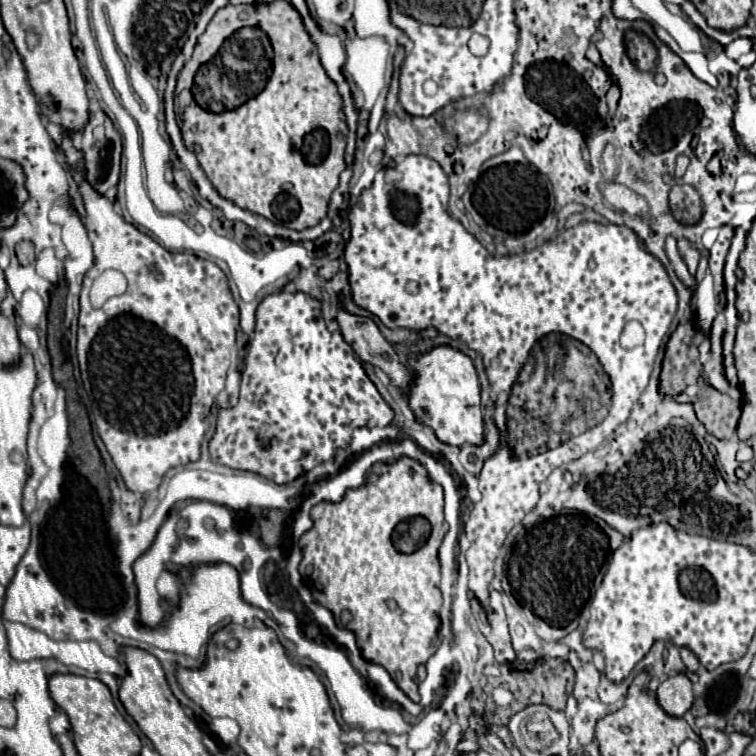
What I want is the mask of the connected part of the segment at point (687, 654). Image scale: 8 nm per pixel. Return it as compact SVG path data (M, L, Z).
M685 646L681 648L681 658L683 658L687 670L691 670L691 672L697 672L699 670L699 658L689 648L685 648Z

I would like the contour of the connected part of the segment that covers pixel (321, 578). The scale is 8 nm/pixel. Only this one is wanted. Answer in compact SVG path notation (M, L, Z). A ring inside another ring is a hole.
M401 456L393 464L377 462L373 464L369 474L369 482L355 490L347 490L341 502L319 502L317 506L313 506L313 528L299 538L299 546L303 550L299 572L309 582L315 582L315 600L321 606L329 608L337 622L343 610L351 612L351 622L347 622L345 628L355 632L363 656L375 664L385 666L387 672L393 676L395 684L413 702L419 702L417 686L425 678L423 662L435 652L439 644L437 628L441 624L441 592L437 588L435 578L431 578L429 570L439 570L437 554L447 532L447 522L443 518L443 490L439 484L433 484L429 480L423 464L407 456ZM411 516L425 516L431 522L431 536L425 542L425 548L419 548L411 554L403 554L393 546L391 534L401 520Z

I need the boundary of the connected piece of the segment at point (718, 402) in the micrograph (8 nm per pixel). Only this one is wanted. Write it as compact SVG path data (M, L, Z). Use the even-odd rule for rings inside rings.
M705 385L700 389L697 400L693 402L701 424L715 438L731 438L737 430L741 416L742 402L720 393Z

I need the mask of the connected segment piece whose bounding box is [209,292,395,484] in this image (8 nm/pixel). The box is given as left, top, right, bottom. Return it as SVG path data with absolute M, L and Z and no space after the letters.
M277 292L277 294L265 296L261 300L261 304L257 306L255 332L253 332L253 340L251 340L251 346L249 346L249 354L245 358L239 400L237 400L237 406L233 406L233 408L219 408L217 410L217 430L215 430L215 434L209 442L209 454L211 454L211 460L215 464L223 464L223 466L229 466L233 470L249 470L249 472L261 474L267 480L273 480L275 484L287 484L287 482L295 480L301 472L309 472L311 468L319 466L321 462L331 460L339 448L347 448L349 440L351 440L349 428L387 426L387 424L393 422L393 416L395 416L393 410L385 404L385 400L379 396L377 388L371 384L371 380L363 372L363 366L357 360L353 348L343 340L343 336L339 332L327 330L327 324L321 316L321 304L315 298L311 298L309 294L303 294L303 292Z

